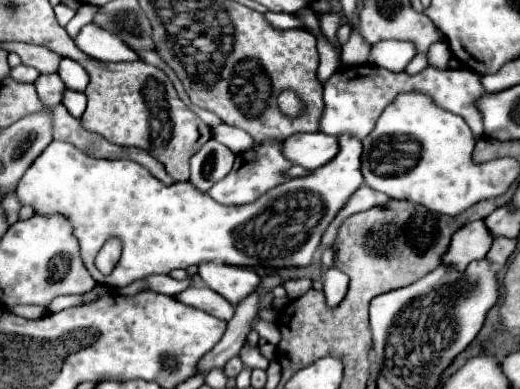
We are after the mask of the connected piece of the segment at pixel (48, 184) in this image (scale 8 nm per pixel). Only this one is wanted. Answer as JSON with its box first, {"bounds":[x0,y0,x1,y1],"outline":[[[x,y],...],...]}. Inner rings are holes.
{"bounds":[17,135,361,289],"outline":[[[345,135],[339,137],[339,153],[331,161],[331,165],[323,165],[307,177],[291,179],[271,189],[251,205],[237,207],[221,205],[211,199],[209,193],[203,193],[189,183],[173,183],[167,187],[135,161],[95,159],[85,155],[71,143],[53,141],[21,177],[17,195],[23,205],[33,205],[37,213],[63,213],[75,229],[75,237],[81,245],[81,257],[91,277],[99,285],[121,289],[153,273],[169,275],[173,269],[187,269],[189,265],[199,265],[207,261],[241,267],[305,267],[311,263],[313,251],[319,247],[323,231],[339,213],[339,209],[349,201],[361,181],[361,141]],[[111,237],[121,241],[121,259],[111,275],[105,277],[95,267],[95,257],[99,253],[99,247]]]}

